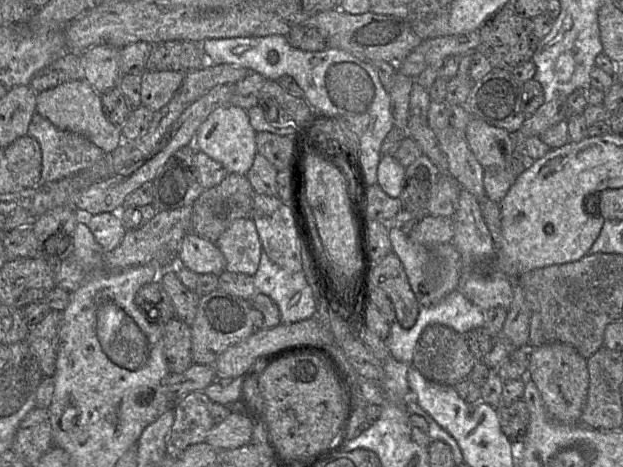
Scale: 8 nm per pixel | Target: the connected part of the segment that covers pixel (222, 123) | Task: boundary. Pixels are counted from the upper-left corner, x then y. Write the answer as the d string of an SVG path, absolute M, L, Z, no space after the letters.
M228 104L211 112L199 126L194 137L194 146L222 164L228 173L245 175L257 154L255 135L256 131L249 122L247 110Z

